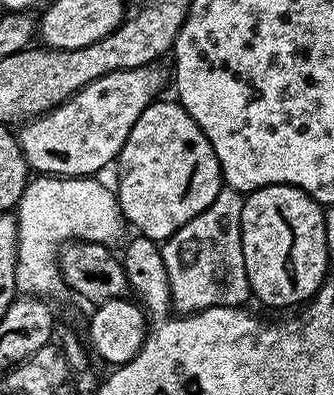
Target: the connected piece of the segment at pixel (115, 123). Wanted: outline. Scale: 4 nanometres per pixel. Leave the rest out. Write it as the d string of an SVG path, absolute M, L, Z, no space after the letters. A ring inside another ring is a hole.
M162 62L116 70L88 82L51 112L43 112L17 129L27 165L43 176L97 177L101 168L117 161L132 126L136 126L136 118L165 93L166 84L168 88L168 68Z

